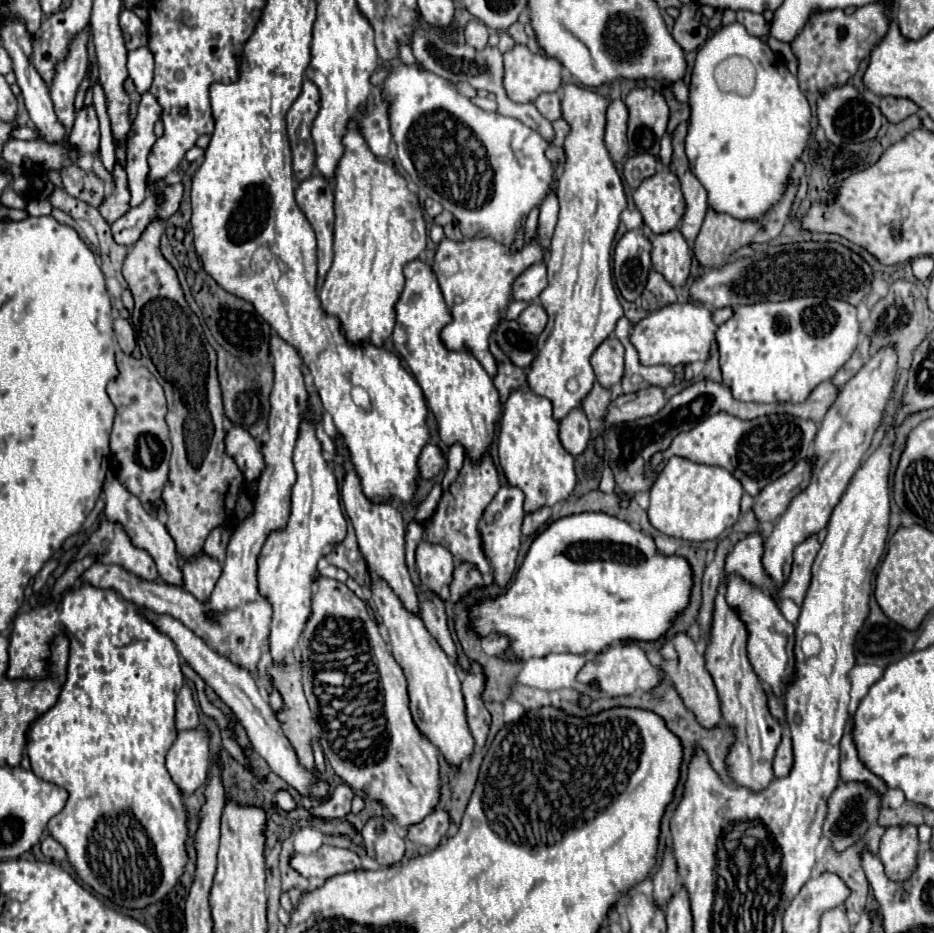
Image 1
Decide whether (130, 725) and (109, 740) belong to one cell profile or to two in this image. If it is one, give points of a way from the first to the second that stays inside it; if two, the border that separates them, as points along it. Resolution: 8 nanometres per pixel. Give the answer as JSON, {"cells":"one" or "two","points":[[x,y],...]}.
{"cells":"one","points":[[115,744]]}

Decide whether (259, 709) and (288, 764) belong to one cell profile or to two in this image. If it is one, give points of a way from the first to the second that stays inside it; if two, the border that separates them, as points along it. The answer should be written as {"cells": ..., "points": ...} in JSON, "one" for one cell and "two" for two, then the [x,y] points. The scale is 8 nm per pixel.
{"cells":"one","points":[[273,726]]}

